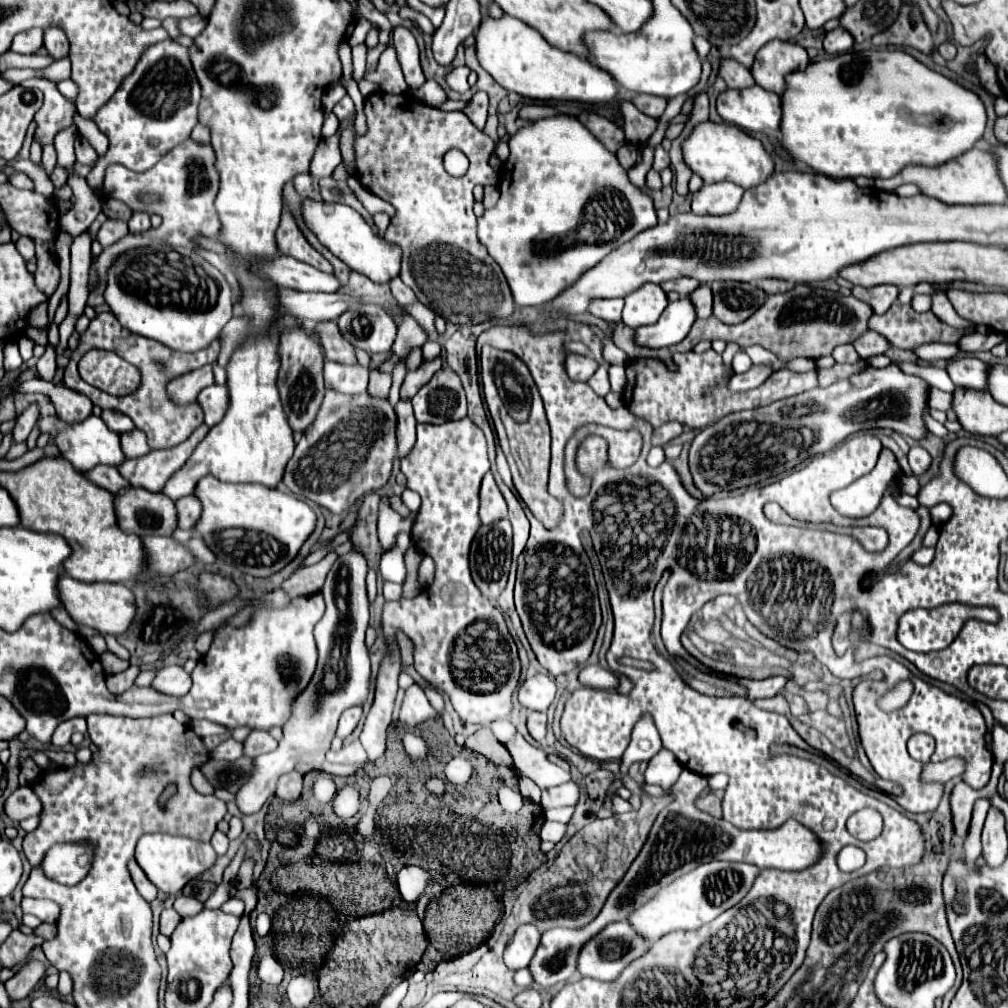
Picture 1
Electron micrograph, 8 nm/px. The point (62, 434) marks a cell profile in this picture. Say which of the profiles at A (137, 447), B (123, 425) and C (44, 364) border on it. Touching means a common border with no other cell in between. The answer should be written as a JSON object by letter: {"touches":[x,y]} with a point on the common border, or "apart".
{"A":{"touches":[121,446]},"B":{"touches":[107,426]},"C":"apart"}

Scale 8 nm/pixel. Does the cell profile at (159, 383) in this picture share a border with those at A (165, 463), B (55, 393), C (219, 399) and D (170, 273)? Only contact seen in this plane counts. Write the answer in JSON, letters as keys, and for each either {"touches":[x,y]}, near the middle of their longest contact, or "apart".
{"A":{"touches":[180,442]},"B":{"touches":[78,392]},"C":{"touches":[201,410]},"D":{"touches":[156,340]}}

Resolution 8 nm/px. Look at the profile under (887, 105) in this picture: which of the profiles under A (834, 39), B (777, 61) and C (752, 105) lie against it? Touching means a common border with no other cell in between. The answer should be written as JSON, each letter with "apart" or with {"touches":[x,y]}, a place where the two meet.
{"A":{"touches":[842,53]},"B":{"touches":[792,72]},"C":{"touches":[781,114]}}

